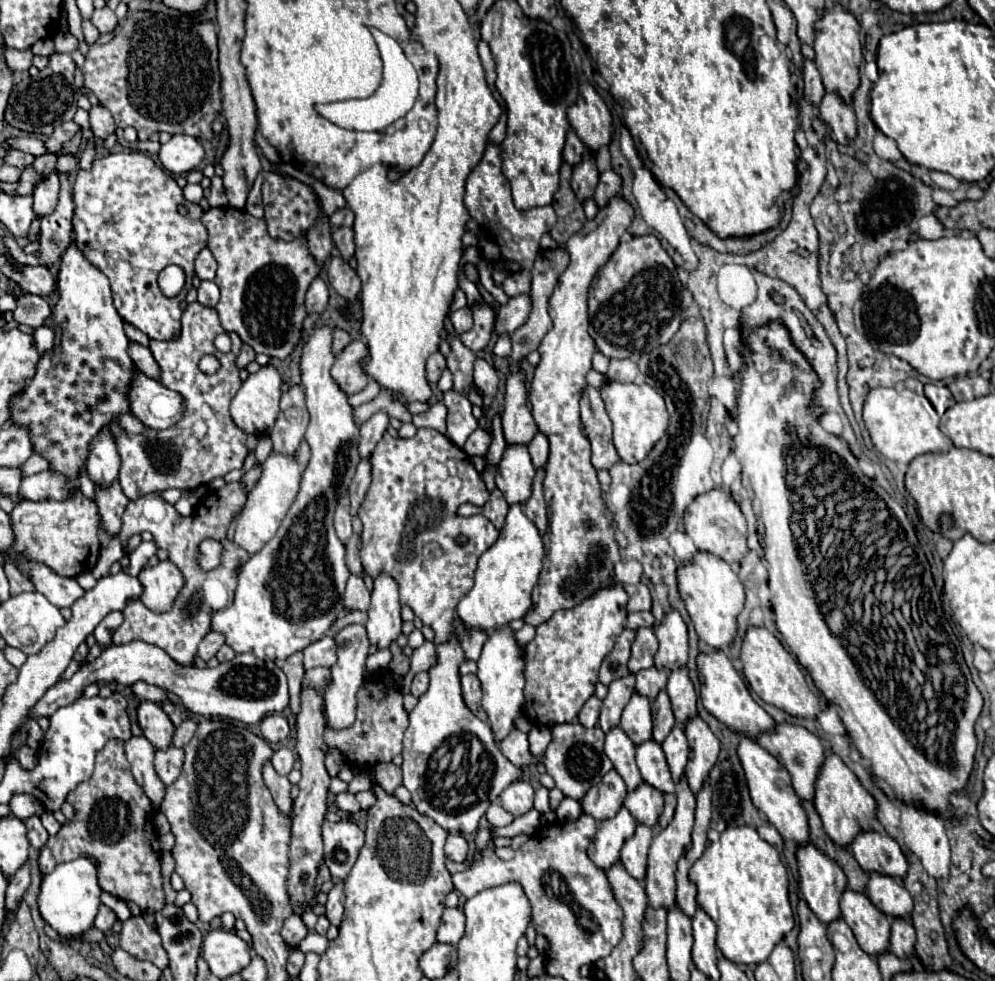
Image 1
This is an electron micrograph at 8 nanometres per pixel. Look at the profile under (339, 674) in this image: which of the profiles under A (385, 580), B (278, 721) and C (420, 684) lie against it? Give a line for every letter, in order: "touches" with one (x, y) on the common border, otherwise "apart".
A: touches (367, 634)
B: apart
C: apart

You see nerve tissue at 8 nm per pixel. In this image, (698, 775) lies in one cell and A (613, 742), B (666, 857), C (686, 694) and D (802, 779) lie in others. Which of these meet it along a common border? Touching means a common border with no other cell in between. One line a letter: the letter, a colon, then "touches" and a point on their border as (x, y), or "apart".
A: apart
B: touches (688, 784)
C: touches (688, 719)
D: apart

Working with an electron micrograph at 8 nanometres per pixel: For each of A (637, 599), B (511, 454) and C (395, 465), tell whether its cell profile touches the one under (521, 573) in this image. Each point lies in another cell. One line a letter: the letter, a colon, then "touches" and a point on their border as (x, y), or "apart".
A: apart
B: touches (517, 502)
C: touches (474, 571)

